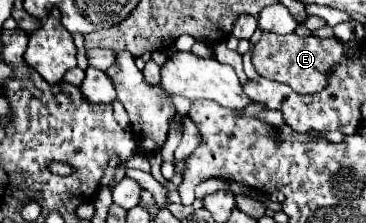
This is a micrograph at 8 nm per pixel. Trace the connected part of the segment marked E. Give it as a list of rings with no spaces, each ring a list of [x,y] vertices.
[[[263,33],[259,43],[253,47],[253,65],[261,77],[285,83],[295,93],[307,95],[319,93],[327,87],[329,73],[333,71],[333,65],[343,59],[343,55],[345,55],[343,45],[337,39],[297,37],[295,33],[279,37],[273,33]]]

